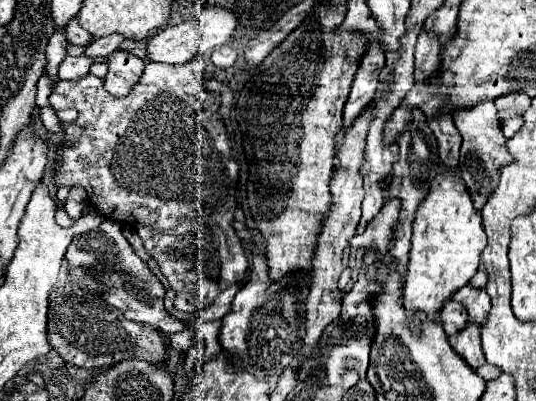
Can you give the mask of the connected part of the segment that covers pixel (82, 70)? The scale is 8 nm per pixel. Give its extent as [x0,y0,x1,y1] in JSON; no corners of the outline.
[58,55,93,80]

